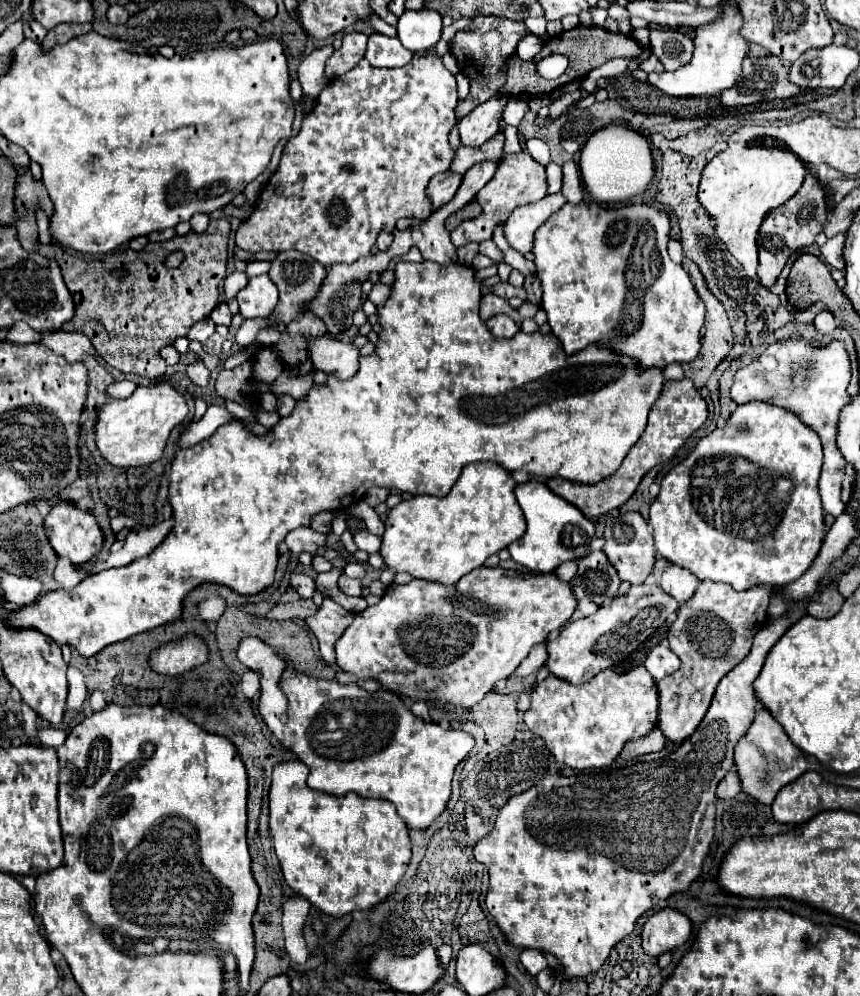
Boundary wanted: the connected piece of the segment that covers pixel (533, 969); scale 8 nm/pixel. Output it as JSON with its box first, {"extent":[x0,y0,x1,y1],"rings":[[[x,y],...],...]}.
{"extent":[521,949,547,975],"rings":[[[525,949],[521,953],[521,963],[523,965],[529,965],[529,973],[531,975],[537,975],[541,969],[547,967],[547,961],[545,961],[543,953],[541,951],[535,951],[535,949]]]}

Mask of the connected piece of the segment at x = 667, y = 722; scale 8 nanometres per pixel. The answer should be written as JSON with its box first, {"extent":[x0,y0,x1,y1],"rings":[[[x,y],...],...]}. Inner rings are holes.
{"extent":[659,581,771,743],"rings":[[[703,581],[695,595],[677,611],[677,621],[669,629],[671,651],[681,659],[677,673],[663,677],[659,689],[659,729],[673,743],[683,743],[701,723],[711,705],[719,681],[749,653],[755,633],[767,617],[771,585],[755,585],[747,591],[733,591],[731,585]]]}

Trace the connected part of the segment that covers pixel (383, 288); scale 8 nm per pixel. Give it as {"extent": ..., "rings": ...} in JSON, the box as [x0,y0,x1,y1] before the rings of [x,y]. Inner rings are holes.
{"extent":[371,283,391,307],"rings":[[[375,283],[373,285],[373,289],[371,289],[371,303],[375,303],[377,307],[381,307],[385,301],[387,301],[387,297],[389,297],[389,293],[391,293],[391,287],[387,287],[387,285],[381,285],[381,283]]]}

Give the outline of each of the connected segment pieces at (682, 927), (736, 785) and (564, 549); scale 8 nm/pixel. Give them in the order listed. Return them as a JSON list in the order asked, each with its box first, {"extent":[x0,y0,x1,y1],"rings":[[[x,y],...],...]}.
[{"extent":[641,909,691,955],"rings":[[[663,909],[651,915],[641,931],[643,949],[649,955],[661,955],[683,945],[691,935],[691,919],[677,909]]]},{"extent":[717,771,741,799],"rings":[[[729,771],[717,785],[717,797],[719,799],[733,799],[741,791],[741,783],[735,771]]]},{"extent":[507,479,595,573],"rings":[[[535,479],[517,485],[515,495],[527,519],[525,535],[507,547],[515,563],[531,569],[533,573],[551,573],[561,563],[581,559],[589,553],[589,541],[595,533],[595,525],[591,519],[585,519],[575,505],[569,505],[569,501],[557,497],[545,483]]]}]

